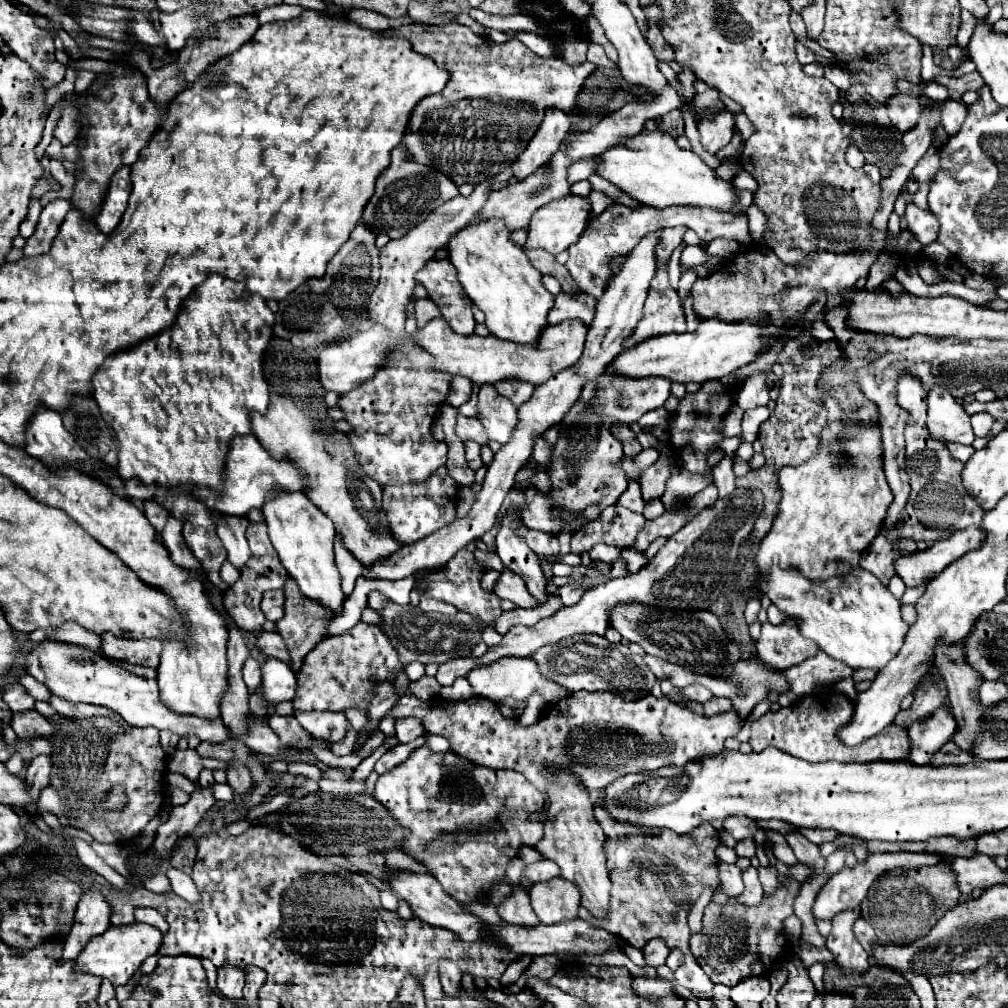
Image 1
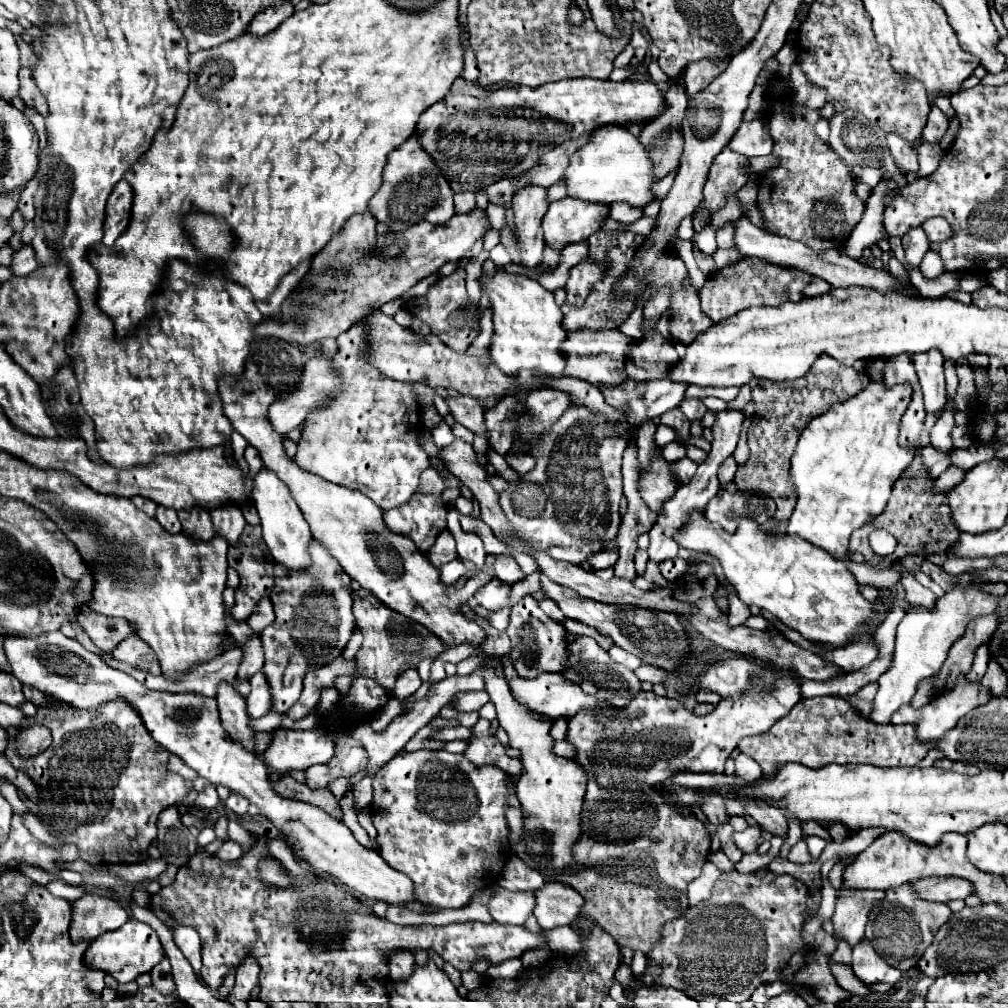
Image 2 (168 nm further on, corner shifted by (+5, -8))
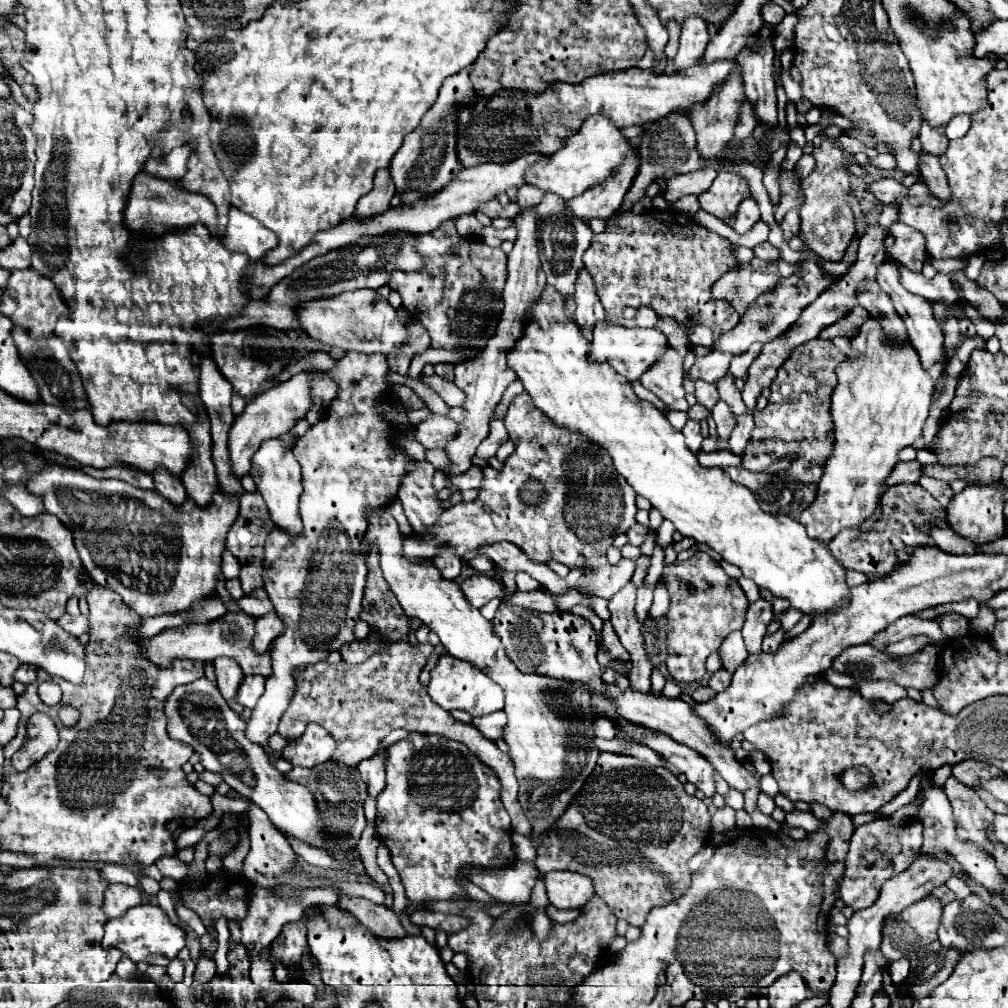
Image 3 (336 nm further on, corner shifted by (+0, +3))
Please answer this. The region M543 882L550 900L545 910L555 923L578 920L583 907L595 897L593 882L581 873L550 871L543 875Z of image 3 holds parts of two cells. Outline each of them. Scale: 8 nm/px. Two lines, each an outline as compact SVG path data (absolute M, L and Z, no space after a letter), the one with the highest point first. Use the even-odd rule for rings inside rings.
M550 871L543 875L550 904L560 910L576 910L595 897L593 882L586 875L572 871Z
M549 904L545 908L547 911L548 917L550 920L555 923L565 924L574 920L578 920L580 914L583 913L583 910L576 909L576 910L560 910L553 907L553 905Z

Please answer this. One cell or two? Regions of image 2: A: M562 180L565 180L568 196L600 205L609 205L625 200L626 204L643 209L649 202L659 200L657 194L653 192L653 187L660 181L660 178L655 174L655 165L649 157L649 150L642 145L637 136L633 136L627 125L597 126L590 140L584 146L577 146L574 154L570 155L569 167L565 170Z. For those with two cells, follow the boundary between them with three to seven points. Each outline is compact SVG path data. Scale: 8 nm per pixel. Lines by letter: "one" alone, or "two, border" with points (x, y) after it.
A: one

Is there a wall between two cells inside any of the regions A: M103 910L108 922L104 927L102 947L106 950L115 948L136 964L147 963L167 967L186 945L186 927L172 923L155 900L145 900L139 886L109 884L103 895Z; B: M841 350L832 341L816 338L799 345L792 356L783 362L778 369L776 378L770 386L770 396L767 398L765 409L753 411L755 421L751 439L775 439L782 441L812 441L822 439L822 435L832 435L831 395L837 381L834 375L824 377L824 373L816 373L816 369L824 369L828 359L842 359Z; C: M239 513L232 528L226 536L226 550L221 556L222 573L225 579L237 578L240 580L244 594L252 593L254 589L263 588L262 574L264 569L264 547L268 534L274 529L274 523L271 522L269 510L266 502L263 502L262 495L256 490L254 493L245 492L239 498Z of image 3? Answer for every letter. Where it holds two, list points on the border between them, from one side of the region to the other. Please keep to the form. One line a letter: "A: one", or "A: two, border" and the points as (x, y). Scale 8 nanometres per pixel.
A: two, border (144, 899), (141, 903), (132, 906), (120, 916), (108, 920)
B: one
C: two, border (226, 549), (239, 562), (237, 578)

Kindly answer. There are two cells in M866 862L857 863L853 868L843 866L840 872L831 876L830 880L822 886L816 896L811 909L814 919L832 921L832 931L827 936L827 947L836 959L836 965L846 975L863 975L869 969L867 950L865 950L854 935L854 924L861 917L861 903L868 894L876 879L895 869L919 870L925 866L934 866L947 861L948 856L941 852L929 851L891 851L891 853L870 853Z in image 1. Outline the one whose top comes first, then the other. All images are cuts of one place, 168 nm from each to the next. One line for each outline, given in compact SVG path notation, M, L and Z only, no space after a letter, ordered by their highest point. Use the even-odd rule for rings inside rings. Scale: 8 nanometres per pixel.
M891 851L891 853L870 853L866 862L857 863L853 868L843 866L840 872L831 876L830 880L822 886L818 896L816 896L811 909L814 919L822 919L831 921L836 914L846 910L856 909L861 907L861 903L868 894L868 889L872 887L876 879L895 869L911 869L919 870L925 866L934 866L940 862L947 861L948 856L941 852L929 851Z
M861 907L836 914L831 920L832 931L827 936L828 950L846 975L863 975L869 969L869 954L854 935L854 924L859 917Z

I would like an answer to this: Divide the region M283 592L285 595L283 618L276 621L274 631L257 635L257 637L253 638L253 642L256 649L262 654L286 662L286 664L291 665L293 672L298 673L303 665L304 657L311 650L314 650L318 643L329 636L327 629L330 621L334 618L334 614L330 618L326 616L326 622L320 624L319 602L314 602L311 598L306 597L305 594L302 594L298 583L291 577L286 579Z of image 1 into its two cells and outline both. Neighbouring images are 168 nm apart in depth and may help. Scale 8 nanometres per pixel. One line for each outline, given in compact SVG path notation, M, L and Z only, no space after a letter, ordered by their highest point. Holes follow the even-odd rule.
M291 577L286 579L283 592L285 595L284 615L281 620L276 621L274 631L279 634L279 637L283 638L283 642L286 644L287 653L290 654L291 670L298 673L303 665L304 657L306 657L311 650L314 650L318 643L329 636L327 629L330 625L330 621L334 618L334 614L332 614L330 618L326 616L326 622L320 624L319 602L314 602L311 598L306 597L305 594L302 594L298 583Z
M263 632L253 638L253 642L256 649L262 654L277 658L277 660L282 660L282 662L291 665L290 654L287 653L286 644L284 644L283 638L279 637L277 632Z

